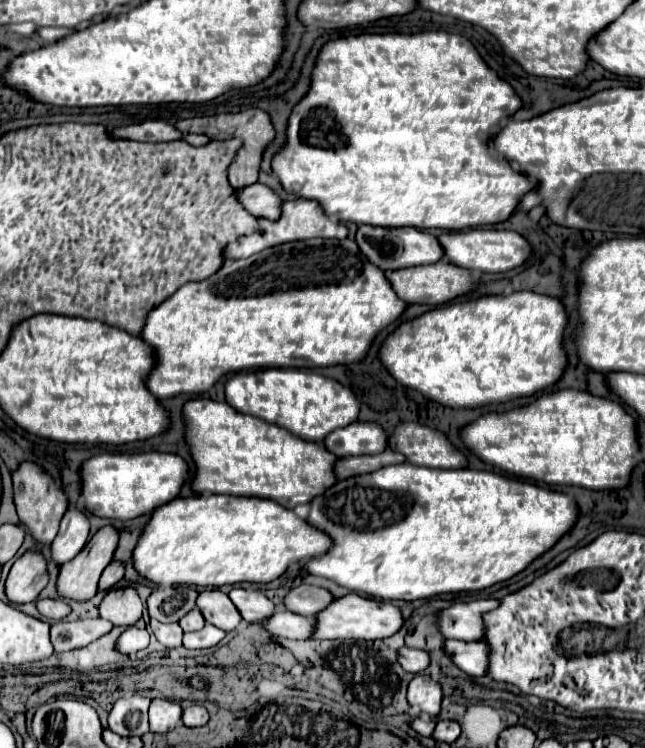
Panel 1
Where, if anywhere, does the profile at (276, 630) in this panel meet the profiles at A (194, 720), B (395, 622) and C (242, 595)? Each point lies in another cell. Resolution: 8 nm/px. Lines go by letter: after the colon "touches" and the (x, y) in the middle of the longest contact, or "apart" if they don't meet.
A: apart
B: touches (313, 626)
C: touches (265, 618)

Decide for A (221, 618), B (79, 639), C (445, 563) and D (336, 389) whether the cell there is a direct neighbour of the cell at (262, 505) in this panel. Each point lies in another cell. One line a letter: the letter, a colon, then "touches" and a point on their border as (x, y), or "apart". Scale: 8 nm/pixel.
A: touches (208, 589)
B: apart
C: touches (321, 532)
D: apart

